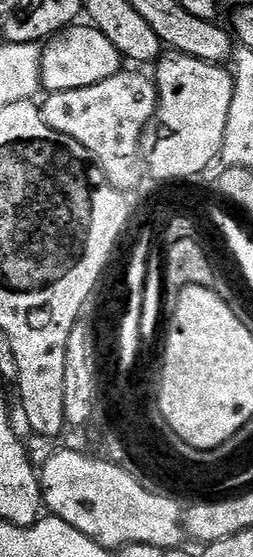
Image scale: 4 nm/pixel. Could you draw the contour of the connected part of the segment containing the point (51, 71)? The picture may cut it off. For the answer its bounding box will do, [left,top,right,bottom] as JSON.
[42,22,122,93]

